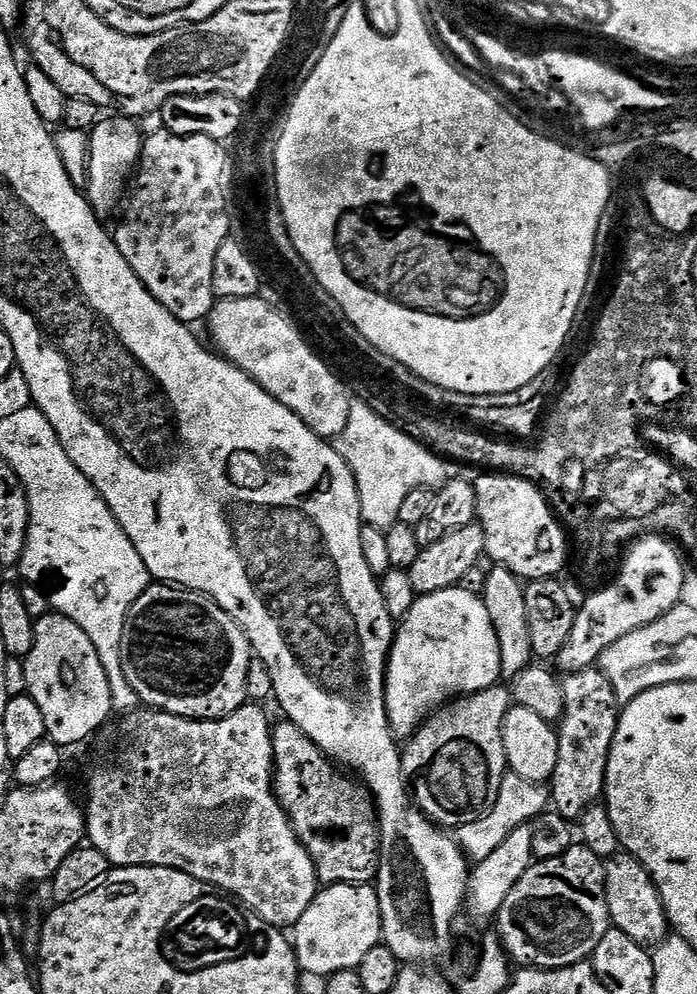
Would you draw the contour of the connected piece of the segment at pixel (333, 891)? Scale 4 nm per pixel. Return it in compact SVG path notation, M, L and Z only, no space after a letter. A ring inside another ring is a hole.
M355 884L321 887L314 902L306 906L306 914L298 918L290 936L300 972L309 972L319 978L327 978L342 970L359 969L362 958L366 958L381 940L380 903L375 887Z

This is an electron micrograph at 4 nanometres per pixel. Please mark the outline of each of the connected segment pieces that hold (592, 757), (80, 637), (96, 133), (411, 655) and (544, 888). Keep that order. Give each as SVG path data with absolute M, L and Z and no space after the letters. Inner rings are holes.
M598 668L569 673L563 677L561 685L565 695L565 710L558 726L560 749L558 766L550 781L550 804L555 815L576 822L587 808L601 803L605 795L608 759L622 705L614 694L612 684Z
M49 614L36 621L34 626L34 646L30 654L23 657L26 666L27 695L38 702L38 710L42 710L42 718L46 718L47 739L60 745L69 740L73 746L79 746L87 736L92 736L113 715L112 691L106 678L106 670L98 658L98 650L94 650L94 642L86 638L86 634L70 618L59 614Z
M112 114L107 118L101 119L96 127L90 133L90 141L88 145L88 186L86 195L89 204L95 210L97 216L107 217L107 212L112 212L121 207L122 201L126 196L126 189L130 184L130 177L135 173L136 166L140 162L140 145L142 143L142 133L140 125L135 119L129 118L123 114Z
M457 586L438 590L429 596L420 596L412 604L412 609L404 616L404 621L399 621L394 632L392 653L388 656L388 675L384 686L384 693L388 702L388 720L392 724L392 730L400 738L411 738L416 735L416 729L432 715L433 712L444 707L445 704L461 697L468 696L471 692L481 692L493 687L501 679L500 675L500 647L498 646L498 634L494 630L494 622L490 622L490 614L486 614L486 606L479 595L467 592L467 587Z
M582 842L573 843L566 854L558 854L558 858L549 860L536 860L518 878L518 882L506 894L502 906L496 915L498 922L498 936L505 947L509 957L520 966L532 965L535 968L565 968L568 965L583 963L589 959L593 950L598 946L611 928L609 918L609 904L606 902L606 874L604 873L605 861L594 854ZM552 948L568 948L564 956L552 956Z

